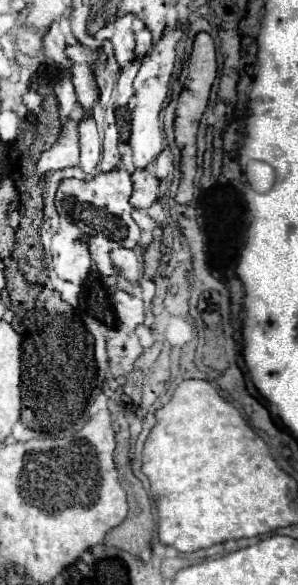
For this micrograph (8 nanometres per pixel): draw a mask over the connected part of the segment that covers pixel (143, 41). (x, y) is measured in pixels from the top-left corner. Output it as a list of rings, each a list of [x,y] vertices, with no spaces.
[[[144,27],[144,29],[140,29],[140,31],[136,31],[136,57],[138,59],[142,59],[148,51],[152,49],[152,35],[150,35],[150,31]]]

